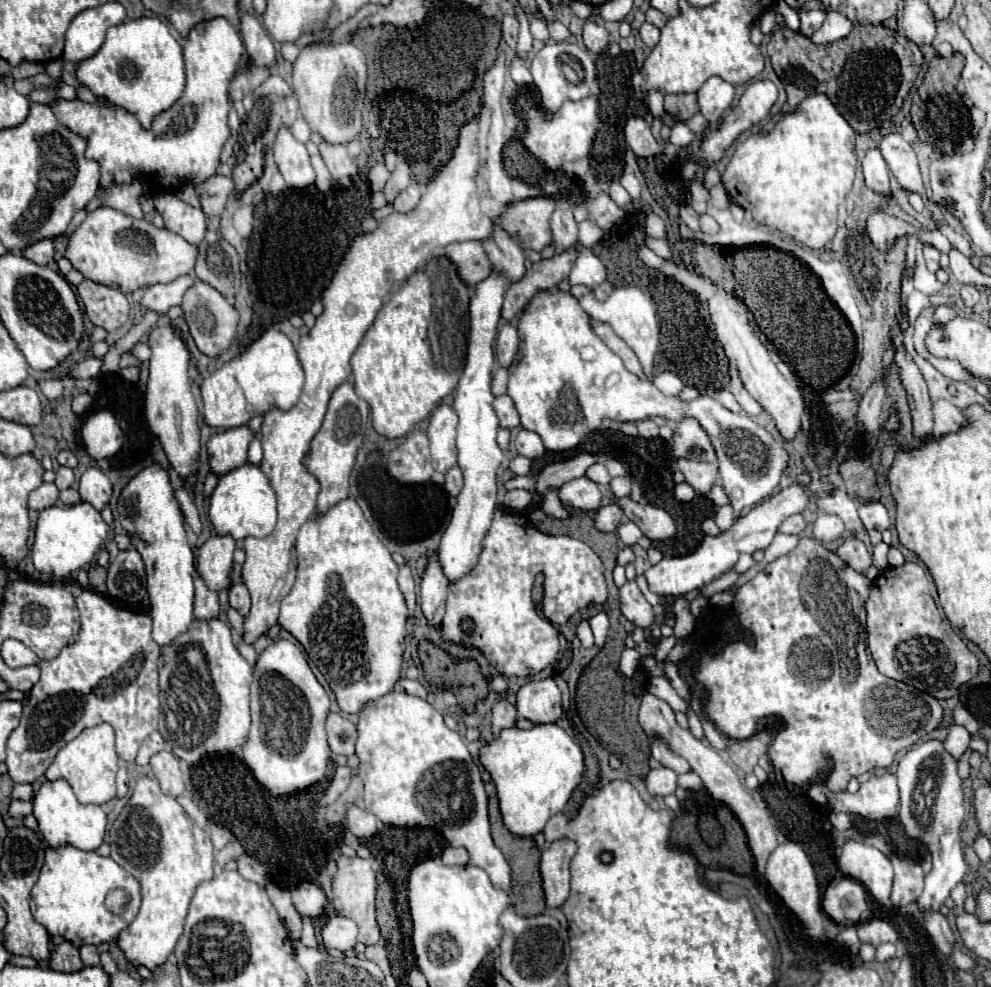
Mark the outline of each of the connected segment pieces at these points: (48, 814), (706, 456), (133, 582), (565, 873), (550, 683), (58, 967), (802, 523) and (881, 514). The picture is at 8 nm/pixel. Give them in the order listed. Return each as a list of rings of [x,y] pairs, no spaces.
[[[64,779],[42,783],[32,803],[34,803],[34,817],[38,821],[38,829],[50,847],[74,845],[82,851],[94,851],[104,841],[106,813],[98,805],[82,805],[76,799],[72,787]]]
[[[686,417],[680,421],[680,427],[674,435],[674,445],[672,445],[672,457],[680,459],[692,459],[692,461],[716,461],[716,451],[712,449],[708,433],[704,433],[702,425],[694,417]]]
[[[136,549],[120,551],[116,561],[108,567],[108,595],[136,605],[146,597],[144,561]]]
[[[558,839],[550,845],[548,851],[542,853],[540,859],[540,873],[544,881],[546,905],[548,907],[562,907],[570,895],[570,859],[576,853],[576,843],[570,839]]]
[[[554,679],[532,681],[520,687],[516,709],[518,715],[532,723],[556,723],[562,717],[562,697]]]
[[[64,941],[60,945],[56,945],[50,953],[50,969],[54,971],[80,971],[84,965],[80,961],[80,955],[78,955],[78,949],[70,943],[70,941]]]
[[[798,513],[798,515],[788,517],[788,519],[780,525],[780,531],[782,531],[782,533],[800,535],[800,533],[804,531],[804,527],[806,527],[806,519],[804,519],[804,515],[802,515],[802,513]]]
[[[868,501],[868,503],[862,503],[858,507],[858,513],[860,513],[860,519],[864,521],[864,527],[870,531],[870,529],[888,529],[890,527],[890,517],[888,517],[888,511],[882,503],[878,501]]]

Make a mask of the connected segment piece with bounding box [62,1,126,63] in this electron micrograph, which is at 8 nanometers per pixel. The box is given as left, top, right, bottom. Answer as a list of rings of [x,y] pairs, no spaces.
[[[116,1],[78,13],[66,31],[66,47],[62,59],[80,63],[92,57],[104,43],[108,27],[120,25],[124,19],[126,9]]]

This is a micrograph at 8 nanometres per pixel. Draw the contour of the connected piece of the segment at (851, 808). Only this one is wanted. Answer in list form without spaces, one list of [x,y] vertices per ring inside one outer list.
[[[882,773],[870,777],[860,785],[858,793],[834,793],[828,797],[834,811],[860,815],[870,821],[896,819],[898,807],[898,787],[892,773]]]

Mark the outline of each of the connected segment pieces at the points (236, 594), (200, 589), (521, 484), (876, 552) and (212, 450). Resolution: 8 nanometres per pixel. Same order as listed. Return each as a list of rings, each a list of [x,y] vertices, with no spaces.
[[[238,583],[238,585],[230,587],[230,591],[228,591],[228,603],[240,615],[248,615],[248,611],[250,611],[250,593],[248,593],[248,589],[246,589],[244,583]]]
[[[196,577],[196,599],[194,599],[194,617],[212,619],[218,617],[218,593],[210,591],[200,577]]]
[[[534,475],[512,477],[512,479],[506,483],[506,489],[526,489],[526,491],[536,491],[536,477],[534,477]]]
[[[883,541],[877,544],[873,549],[872,554],[873,565],[877,567],[881,572],[885,571],[889,567],[887,558],[889,549],[890,546],[888,546]]]
[[[246,425],[212,435],[208,441],[210,471],[220,477],[220,475],[230,473],[232,469],[238,469],[240,465],[244,465],[248,443],[252,441],[252,437],[254,435]]]

